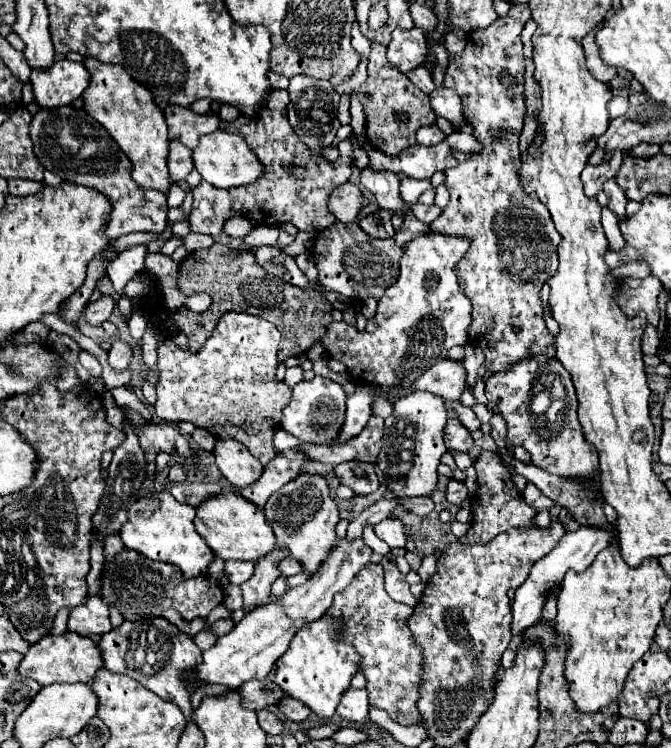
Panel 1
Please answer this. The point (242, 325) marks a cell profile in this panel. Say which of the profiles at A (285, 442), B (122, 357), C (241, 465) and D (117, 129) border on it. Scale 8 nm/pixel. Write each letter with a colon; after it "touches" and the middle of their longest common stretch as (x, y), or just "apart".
A: touches (273, 439)
B: apart
C: touches (246, 448)
D: apart

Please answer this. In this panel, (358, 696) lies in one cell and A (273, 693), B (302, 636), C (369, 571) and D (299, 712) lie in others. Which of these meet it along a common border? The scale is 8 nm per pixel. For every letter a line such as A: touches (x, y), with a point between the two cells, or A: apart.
A: apart
B: touches (340, 698)
C: touches (367, 695)
D: apart

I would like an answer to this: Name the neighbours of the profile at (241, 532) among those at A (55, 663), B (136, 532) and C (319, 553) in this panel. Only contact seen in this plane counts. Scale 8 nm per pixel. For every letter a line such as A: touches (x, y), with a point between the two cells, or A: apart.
A: apart
B: touches (202, 536)
C: touches (269, 526)

